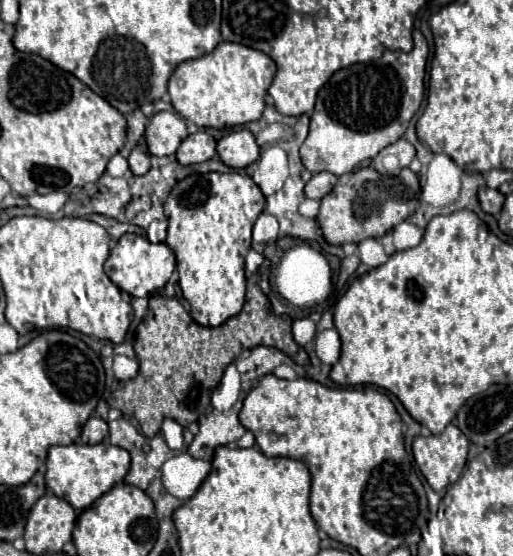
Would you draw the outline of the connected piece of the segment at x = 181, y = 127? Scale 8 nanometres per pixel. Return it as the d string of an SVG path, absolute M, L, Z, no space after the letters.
M161 111L153 115L145 129L149 153L157 157L173 155L187 135L189 133L185 127L185 119L173 111Z

